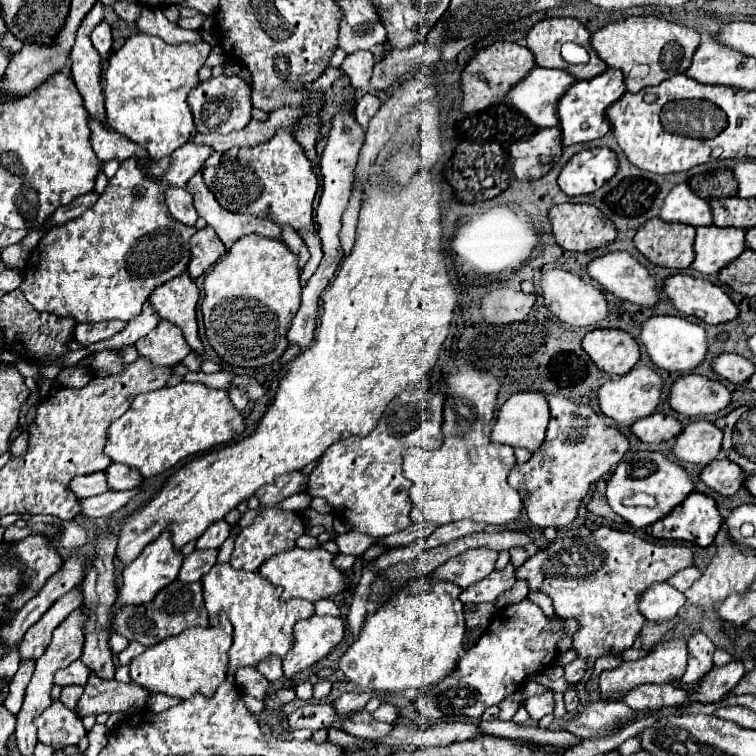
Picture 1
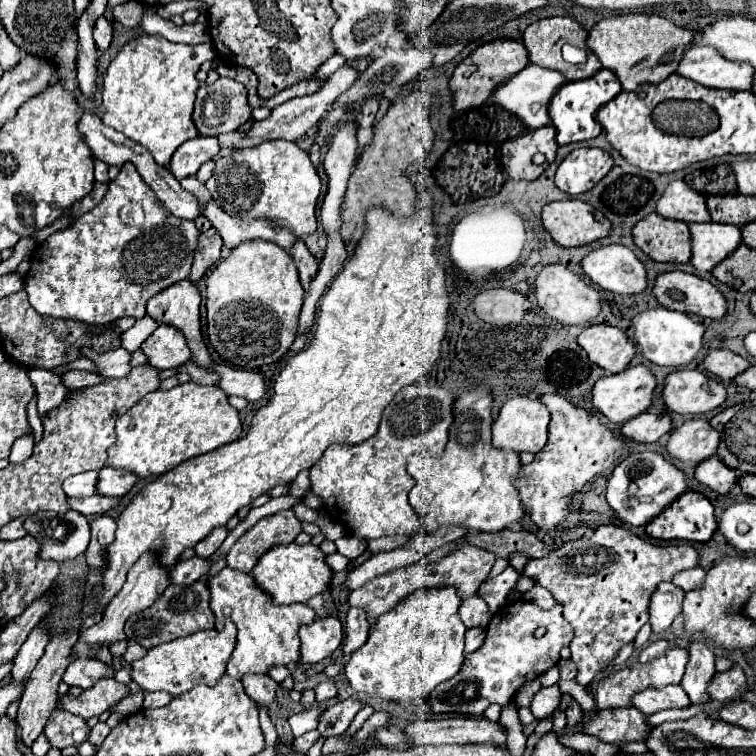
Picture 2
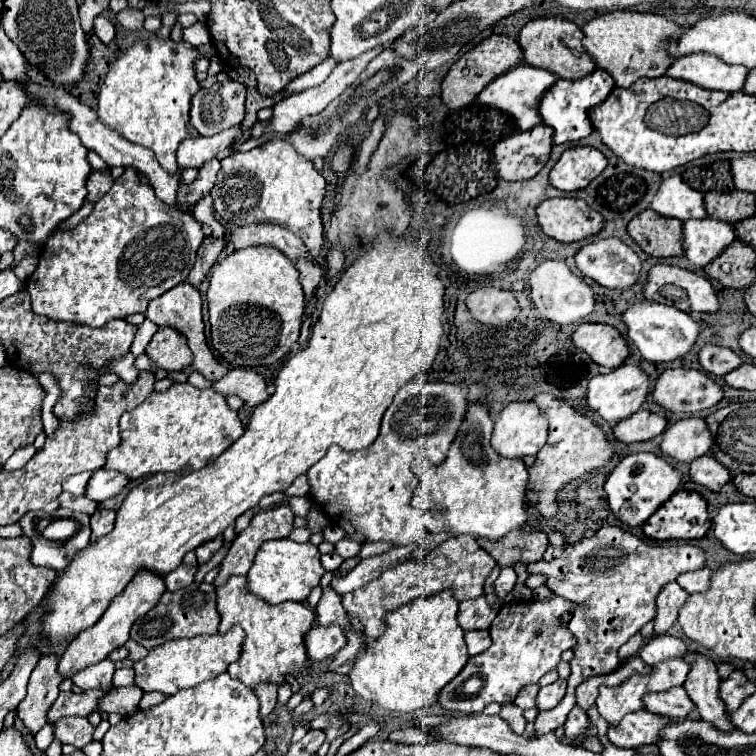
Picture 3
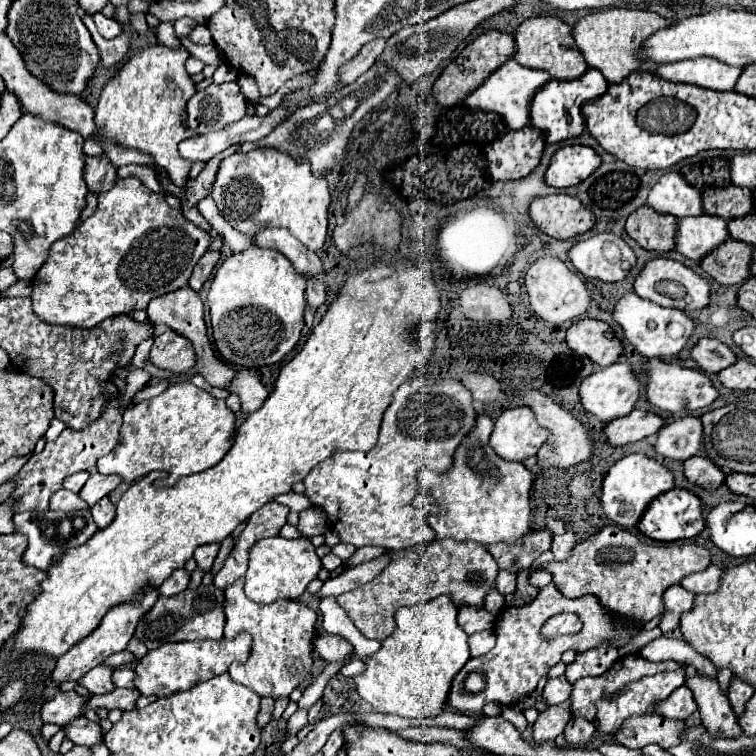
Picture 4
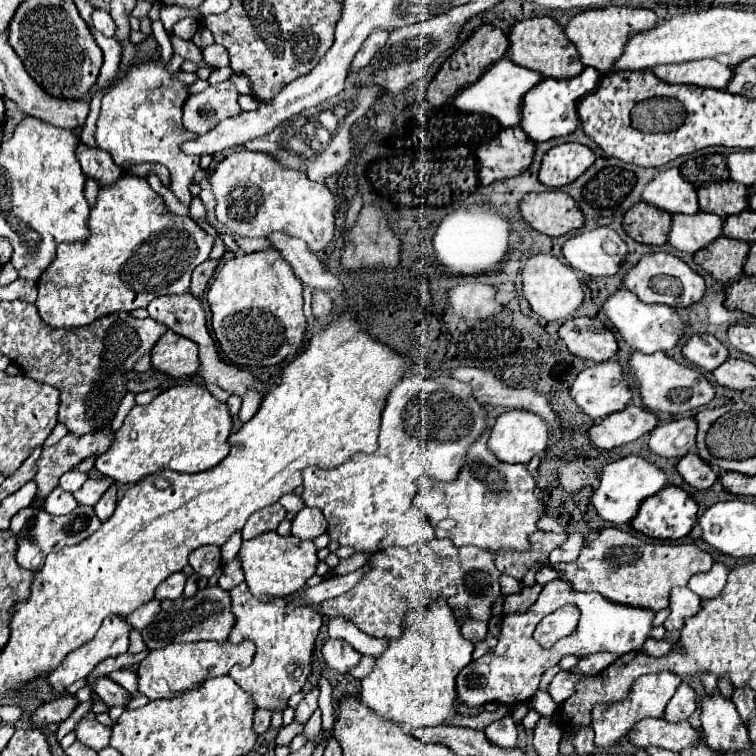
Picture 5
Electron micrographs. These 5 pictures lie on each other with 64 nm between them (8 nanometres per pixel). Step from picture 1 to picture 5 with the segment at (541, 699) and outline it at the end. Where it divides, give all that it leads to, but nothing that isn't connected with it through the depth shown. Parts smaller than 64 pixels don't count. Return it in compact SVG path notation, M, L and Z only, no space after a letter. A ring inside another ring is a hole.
M562 670L560 674L554 676L554 680L550 682L548 686L548 694L552 696L552 700L556 704L564 704L564 700L568 700L568 696L574 694L574 686L576 682L580 682L584 676L576 676L576 674L570 674L566 670Z

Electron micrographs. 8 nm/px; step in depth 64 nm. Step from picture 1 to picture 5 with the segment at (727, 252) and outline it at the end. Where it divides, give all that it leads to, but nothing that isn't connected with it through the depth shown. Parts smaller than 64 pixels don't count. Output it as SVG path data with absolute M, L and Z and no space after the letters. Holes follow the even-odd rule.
M674 214L668 242L686 254L694 254L720 238L724 220L716 214Z

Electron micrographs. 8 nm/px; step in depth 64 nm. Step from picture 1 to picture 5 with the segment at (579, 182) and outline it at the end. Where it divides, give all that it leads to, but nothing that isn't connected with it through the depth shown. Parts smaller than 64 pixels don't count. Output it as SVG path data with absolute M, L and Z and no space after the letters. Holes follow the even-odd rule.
M560 144L544 156L538 178L550 188L560 188L578 180L594 164L594 160L596 156L588 146Z

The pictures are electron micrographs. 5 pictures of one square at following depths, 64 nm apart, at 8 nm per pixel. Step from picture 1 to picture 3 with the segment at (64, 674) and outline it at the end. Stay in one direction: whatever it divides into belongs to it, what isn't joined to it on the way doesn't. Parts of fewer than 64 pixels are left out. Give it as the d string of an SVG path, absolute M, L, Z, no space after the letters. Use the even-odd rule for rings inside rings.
M108 658L100 660L98 664L92 664L76 672L70 680L82 690L98 690L98 688L108 690L112 686L112 674L114 674L114 670L112 672L108 670L108 664L114 664L114 662Z

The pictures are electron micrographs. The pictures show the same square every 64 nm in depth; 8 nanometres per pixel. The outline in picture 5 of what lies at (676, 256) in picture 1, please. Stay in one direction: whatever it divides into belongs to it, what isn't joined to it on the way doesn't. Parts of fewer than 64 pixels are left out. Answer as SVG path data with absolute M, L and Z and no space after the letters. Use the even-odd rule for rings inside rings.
M638 202L632 206L624 216L624 230L628 236L632 236L636 242L650 244L650 246L664 246L668 242L670 232L670 220L672 214L654 208L646 202Z

